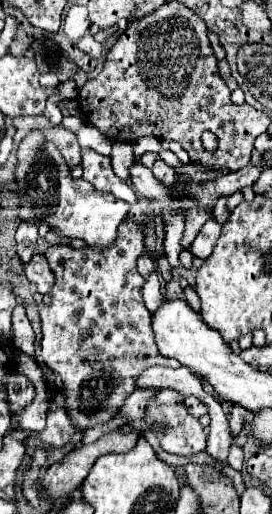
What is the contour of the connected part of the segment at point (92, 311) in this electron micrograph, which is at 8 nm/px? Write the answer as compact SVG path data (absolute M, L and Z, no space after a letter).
M124 220L118 228L116 242L106 252L94 252L92 248L74 250L66 244L54 244L46 250L46 260L56 274L56 284L44 294L40 304L42 318L42 358L44 364L56 374L56 382L66 398L66 414L74 420L78 432L102 426L118 418L118 408L122 400L136 390L138 376L154 364L178 368L176 360L168 360L156 350L146 350L146 318L150 318L148 308L140 296L140 286L144 278L136 270L136 258L144 252L144 234L138 224Z

